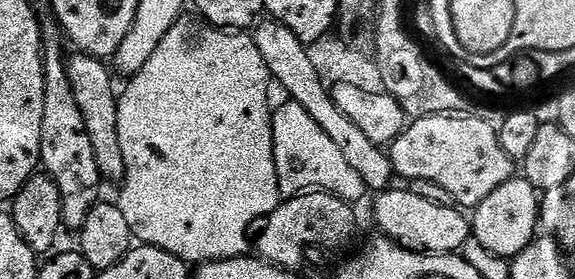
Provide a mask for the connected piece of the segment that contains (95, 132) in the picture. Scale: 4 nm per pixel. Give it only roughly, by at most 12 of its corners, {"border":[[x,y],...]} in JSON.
{"border":[[103,60],[66,70],[101,178],[123,178],[117,90]]}

